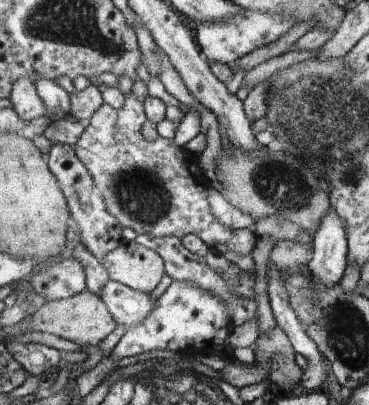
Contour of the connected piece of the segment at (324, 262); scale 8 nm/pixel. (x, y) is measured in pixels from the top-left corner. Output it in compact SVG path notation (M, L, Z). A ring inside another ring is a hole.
M334 206L320 221L320 228L313 238L313 246L315 247L315 252L308 265L310 271L312 271L312 275L316 277L316 281L320 281L320 283L324 283L325 285L340 283L342 277L344 277L344 273L346 273L350 247L346 221L338 215L338 211L334 210Z

